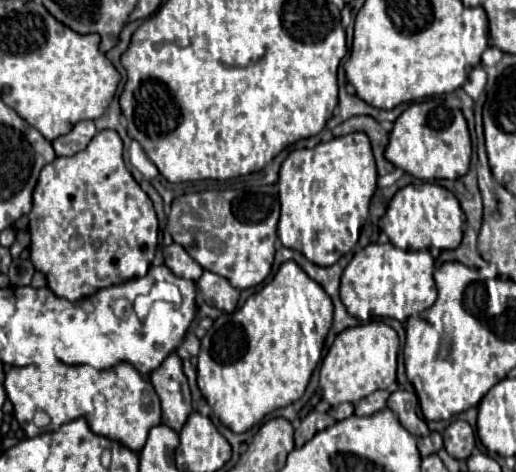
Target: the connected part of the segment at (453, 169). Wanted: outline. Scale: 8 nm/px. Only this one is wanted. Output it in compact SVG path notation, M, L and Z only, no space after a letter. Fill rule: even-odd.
M426 98L420 102L412 102L394 122L390 132L390 140L386 146L384 156L404 172L420 178L420 180L434 180L434 178L448 178L456 180L466 174L470 166L472 142L470 132L466 126L466 118L462 110L456 106L446 106L444 98Z

